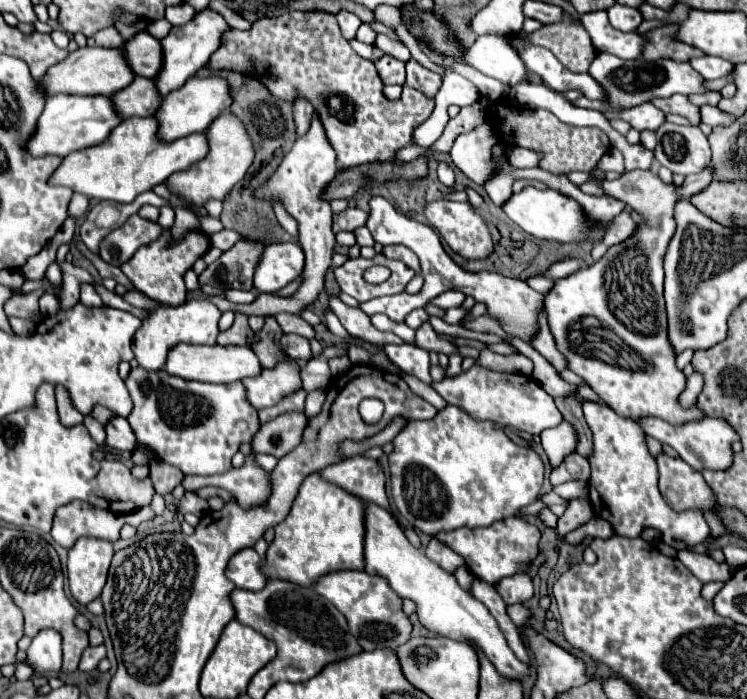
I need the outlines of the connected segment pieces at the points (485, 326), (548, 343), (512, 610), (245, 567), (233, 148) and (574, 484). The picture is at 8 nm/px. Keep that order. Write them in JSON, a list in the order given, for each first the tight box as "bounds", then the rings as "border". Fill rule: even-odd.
[{"bounds":[464,315,508,339],"border":[[[488,315],[478,317],[478,319],[474,319],[474,321],[466,321],[464,325],[466,325],[468,329],[474,329],[474,331],[486,331],[486,333],[502,335],[502,337],[506,337],[506,339],[508,339],[508,335],[506,335],[504,331],[500,331],[500,329],[498,329],[500,325],[496,325],[496,321],[492,321]]]},{"bounds":[534,321,566,371],"border":[[[544,321],[544,329],[540,329],[540,337],[536,337],[534,349],[536,349],[550,365],[554,365],[554,369],[558,369],[558,371],[566,369],[564,357],[560,357],[560,351],[556,349],[556,345],[554,345],[554,341],[552,341],[552,333],[550,333],[546,321]]]},{"bounds":[508,607,530,627],"border":[[[508,607],[508,615],[512,617],[512,621],[514,621],[518,627],[524,627],[526,619],[530,617],[530,613],[528,613],[524,607]]]},{"bounds":[226,549,268,591],"border":[[[242,549],[240,553],[236,553],[226,569],[226,577],[230,581],[236,583],[236,587],[240,589],[248,589],[248,591],[260,591],[264,589],[268,577],[262,573],[260,569],[262,559],[254,549]]]},{"bounds":[168,113,254,205],"border":[[[222,113],[208,129],[208,141],[210,141],[210,153],[202,161],[190,165],[184,171],[174,173],[168,177],[168,187],[178,197],[192,201],[194,205],[204,205],[208,199],[224,199],[228,191],[246,175],[248,167],[254,161],[254,143],[244,127],[244,123],[234,113]]]},{"bounds":[554,481,588,499],"border":[[[568,481],[568,483],[564,483],[564,485],[558,485],[556,489],[554,489],[560,497],[564,497],[564,499],[578,499],[578,497],[586,497],[588,495],[588,485],[584,483],[584,481]]]}]

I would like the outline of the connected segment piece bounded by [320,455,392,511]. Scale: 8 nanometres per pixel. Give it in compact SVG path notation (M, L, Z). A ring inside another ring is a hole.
M354 455L350 459L344 459L342 463L330 465L324 471L320 471L324 479L340 485L348 493L354 493L366 501L372 501L386 511L392 511L386 497L386 477L384 469L378 463L378 459L370 459L366 455ZM376 469L376 475L374 475Z

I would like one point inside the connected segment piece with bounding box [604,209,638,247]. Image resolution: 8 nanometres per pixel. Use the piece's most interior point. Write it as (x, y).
(623, 228)

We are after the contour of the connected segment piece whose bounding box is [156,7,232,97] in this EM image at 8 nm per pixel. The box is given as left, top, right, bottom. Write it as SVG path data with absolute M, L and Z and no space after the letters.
M210 7L198 11L194 15L194 19L190 19L186 25L180 27L172 27L172 31L168 33L168 37L164 37L162 49L164 49L164 65L162 71L156 77L156 85L160 89L160 95L168 95L174 89L180 89L192 75L196 75L196 71L200 67L204 67L210 61L210 55L220 47L222 43L222 35L232 29L224 17L216 11L212 11Z

